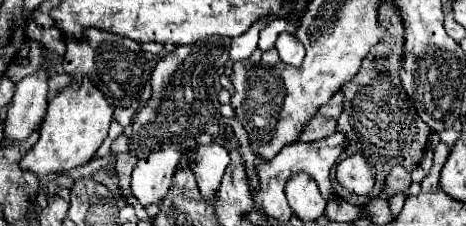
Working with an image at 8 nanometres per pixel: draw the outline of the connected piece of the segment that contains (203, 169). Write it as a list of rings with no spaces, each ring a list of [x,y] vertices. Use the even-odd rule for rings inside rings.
[[[209,144],[209,146],[197,146],[189,152],[189,166],[197,176],[199,192],[211,206],[217,202],[217,190],[219,182],[223,178],[223,172],[229,164],[229,154],[221,144]]]

